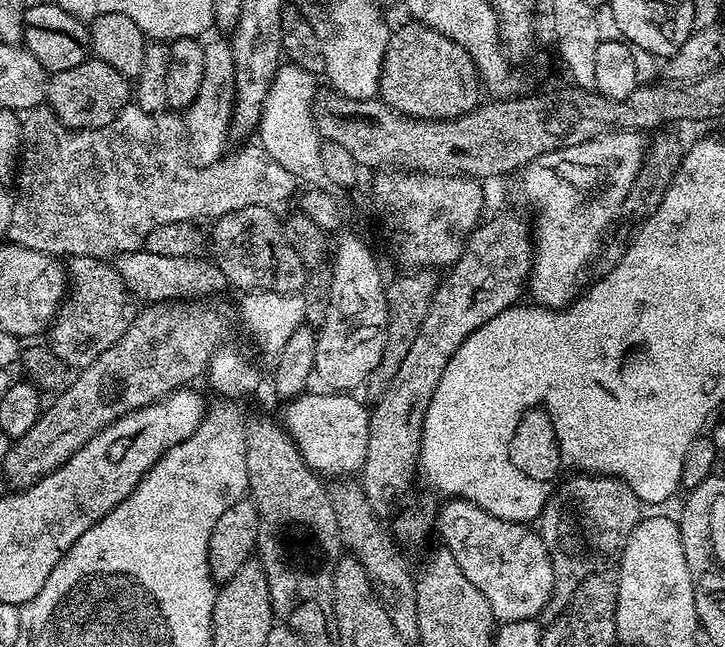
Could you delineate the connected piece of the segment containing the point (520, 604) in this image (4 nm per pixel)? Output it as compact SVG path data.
M448 498L440 508L438 516L438 532L443 547L454 554L454 562L462 566L462 574L482 590L482 598L490 602L490 610L497 621L536 620L539 612L548 604L548 599L554 596L554 566L550 562L550 554L542 542L539 531L533 530L528 524L512 524L509 520L494 518L486 510L474 506L469 500Z

